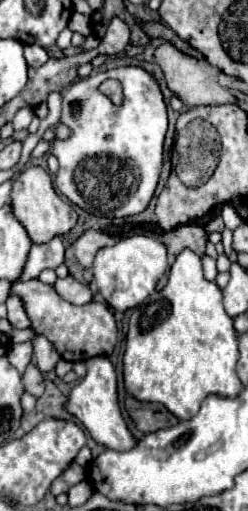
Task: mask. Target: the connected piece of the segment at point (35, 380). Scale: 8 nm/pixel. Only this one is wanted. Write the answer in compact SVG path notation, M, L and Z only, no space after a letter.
M29 364L25 374L23 374L23 386L29 394L33 394L35 398L39 398L45 392L45 384L43 384L43 374L37 370L37 366Z

